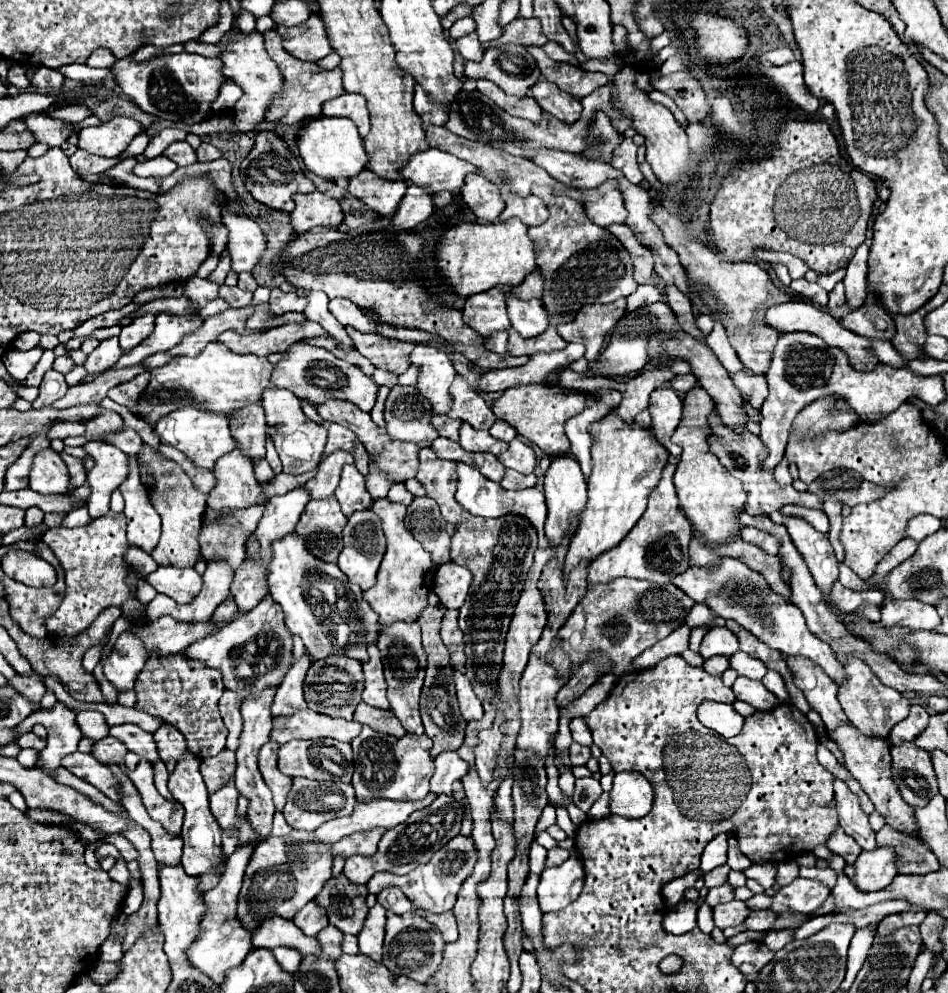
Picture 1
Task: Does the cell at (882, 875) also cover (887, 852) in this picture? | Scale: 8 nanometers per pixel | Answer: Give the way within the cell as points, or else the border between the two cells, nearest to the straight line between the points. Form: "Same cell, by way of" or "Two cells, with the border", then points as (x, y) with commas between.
Same cell, by way of (881, 864)

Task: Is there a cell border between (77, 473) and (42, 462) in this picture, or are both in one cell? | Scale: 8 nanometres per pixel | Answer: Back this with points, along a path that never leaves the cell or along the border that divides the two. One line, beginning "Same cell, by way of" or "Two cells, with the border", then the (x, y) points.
Two cells, with the border (60, 454), (60, 456), (62, 456), (62, 460), (64, 460), (65, 465), (67, 466), (70, 477), (70, 486), (72, 486), (73, 489)

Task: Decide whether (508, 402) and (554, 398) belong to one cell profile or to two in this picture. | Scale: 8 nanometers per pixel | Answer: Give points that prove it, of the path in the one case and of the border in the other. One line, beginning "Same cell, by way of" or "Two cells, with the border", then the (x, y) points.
Same cell, by way of (530, 405)

